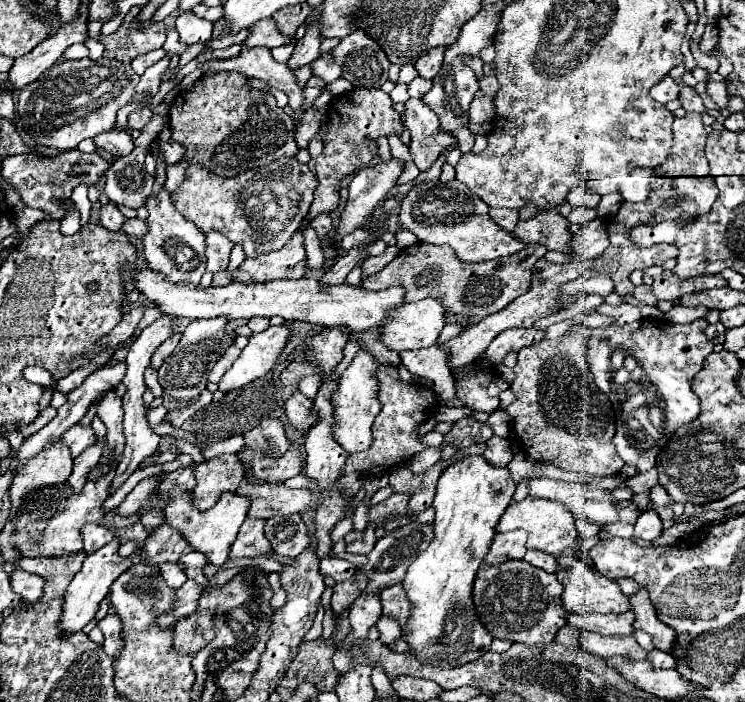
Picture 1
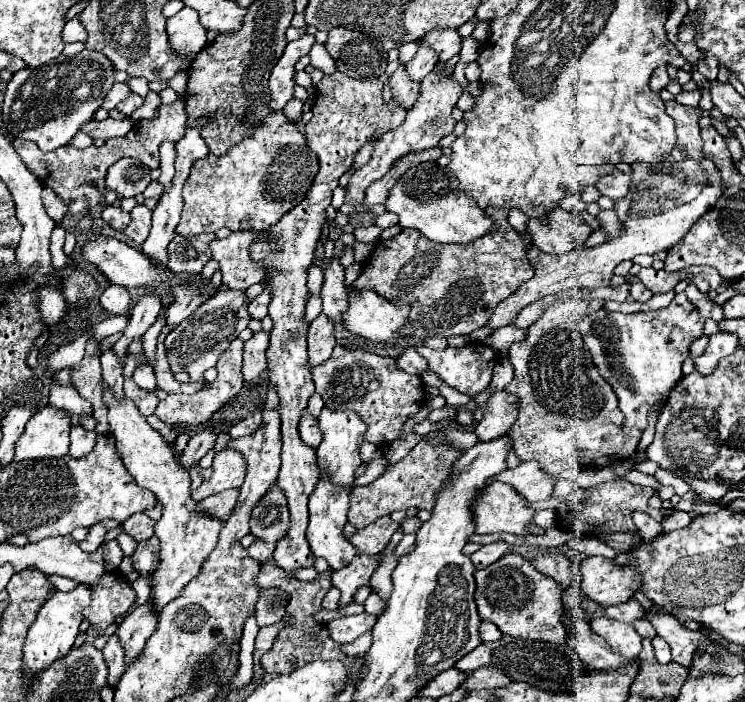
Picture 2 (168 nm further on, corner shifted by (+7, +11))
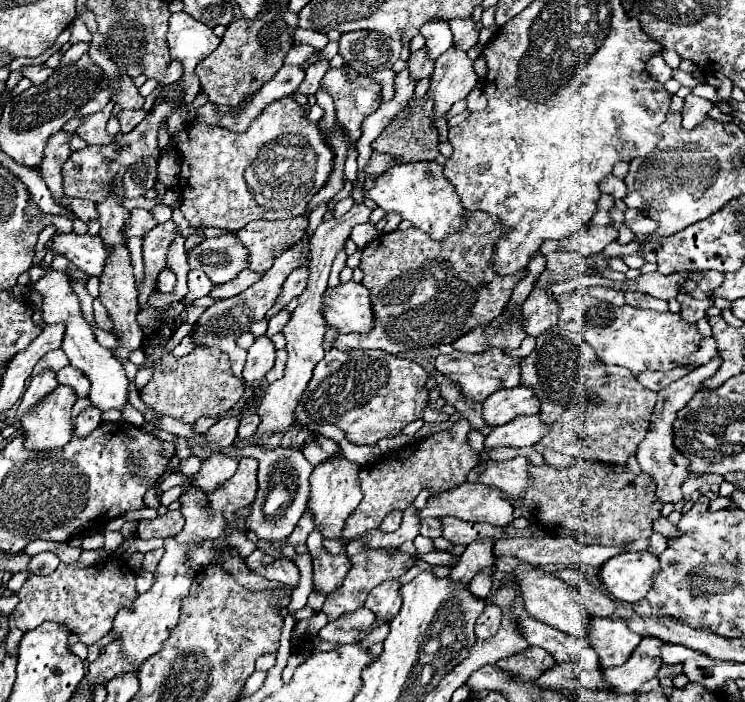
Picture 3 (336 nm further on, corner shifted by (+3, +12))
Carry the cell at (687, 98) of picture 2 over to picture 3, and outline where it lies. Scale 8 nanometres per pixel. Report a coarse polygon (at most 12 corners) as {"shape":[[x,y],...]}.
{"shape":[[688,94],[682,126],[696,128],[708,118],[712,102]]}

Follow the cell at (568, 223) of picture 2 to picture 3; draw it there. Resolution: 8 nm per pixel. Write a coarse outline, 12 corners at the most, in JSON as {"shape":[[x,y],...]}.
{"shape":[[590,226],[564,240],[544,242],[546,256],[572,250],[596,256],[616,238],[614,226]]}

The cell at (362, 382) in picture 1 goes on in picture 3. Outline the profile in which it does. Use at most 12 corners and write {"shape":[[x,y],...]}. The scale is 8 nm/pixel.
{"shape":[[334,458],[314,468],[314,526],[342,538],[362,500],[360,466]]}

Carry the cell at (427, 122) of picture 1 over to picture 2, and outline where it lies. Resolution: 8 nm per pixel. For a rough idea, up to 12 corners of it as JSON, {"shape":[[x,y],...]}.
{"shape":[[404,65],[390,77],[394,99],[410,111],[420,97],[420,83],[408,81]]}

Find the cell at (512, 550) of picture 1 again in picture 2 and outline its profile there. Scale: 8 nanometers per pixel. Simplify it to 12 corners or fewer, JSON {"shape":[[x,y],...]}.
{"shape":[[492,541],[472,553],[476,569],[492,565],[512,551],[506,541]]}

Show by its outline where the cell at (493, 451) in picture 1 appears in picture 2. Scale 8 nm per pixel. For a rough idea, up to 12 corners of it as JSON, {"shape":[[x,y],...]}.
{"shape":[[506,391],[490,397],[474,433],[494,441],[516,421],[516,397]]}

